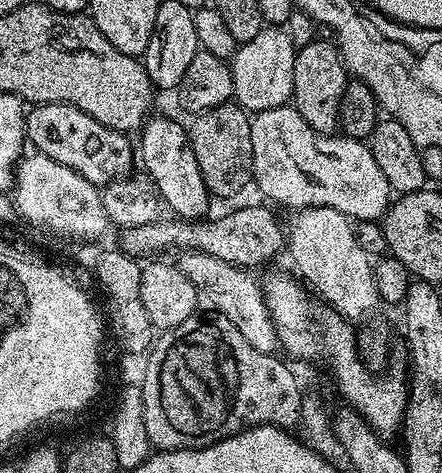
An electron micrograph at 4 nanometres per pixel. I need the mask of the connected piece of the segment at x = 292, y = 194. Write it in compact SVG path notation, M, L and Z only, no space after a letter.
M290 104L257 111L251 134L253 181L274 201L289 208L336 208L359 223L378 222L389 210L391 186L365 141L320 134Z

